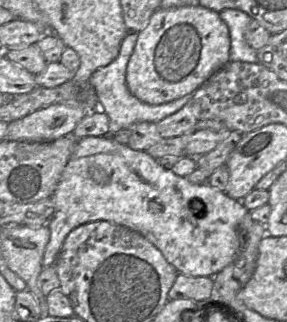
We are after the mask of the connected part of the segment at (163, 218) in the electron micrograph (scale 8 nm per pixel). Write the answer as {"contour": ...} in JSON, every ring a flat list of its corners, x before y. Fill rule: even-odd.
{"contour":[[88,136,77,139,51,198,54,213,47,226,49,241,42,264,55,264,66,236,74,228,89,222,105,220,140,233,150,241,178,273,192,277,213,277,236,257,240,240,238,226,249,212,241,201,206,184,193,184,160,165,146,151,133,150,110,136]]}

